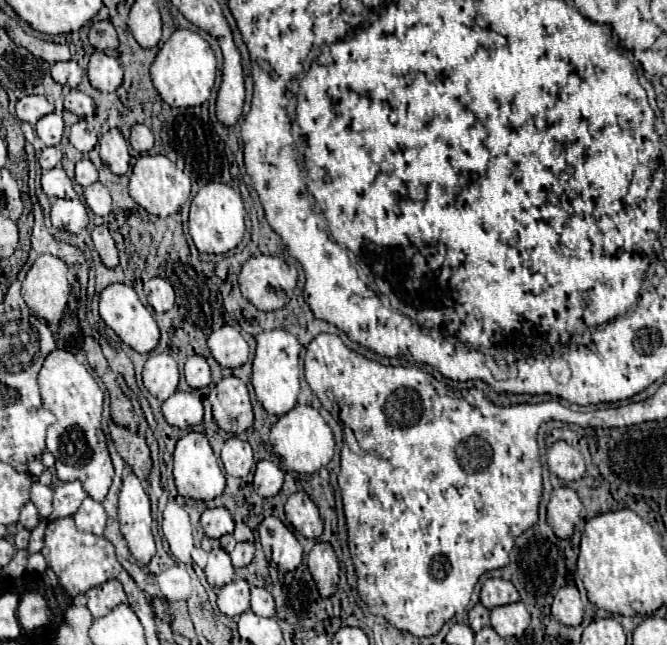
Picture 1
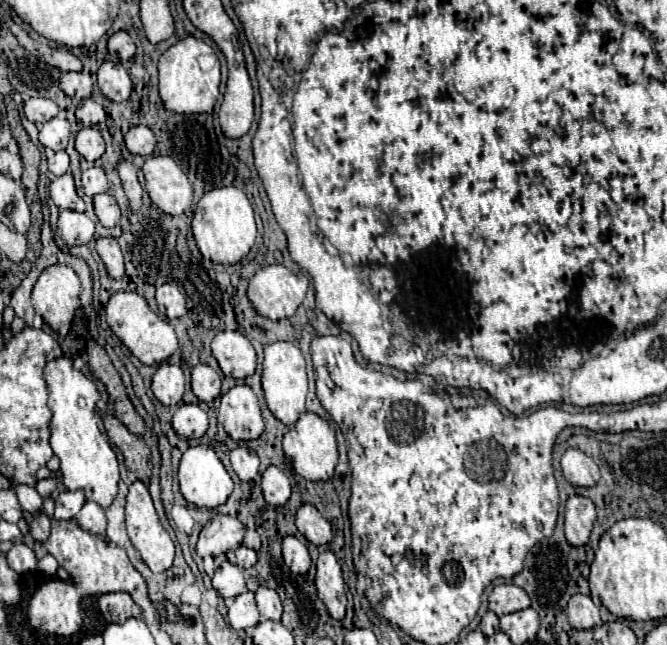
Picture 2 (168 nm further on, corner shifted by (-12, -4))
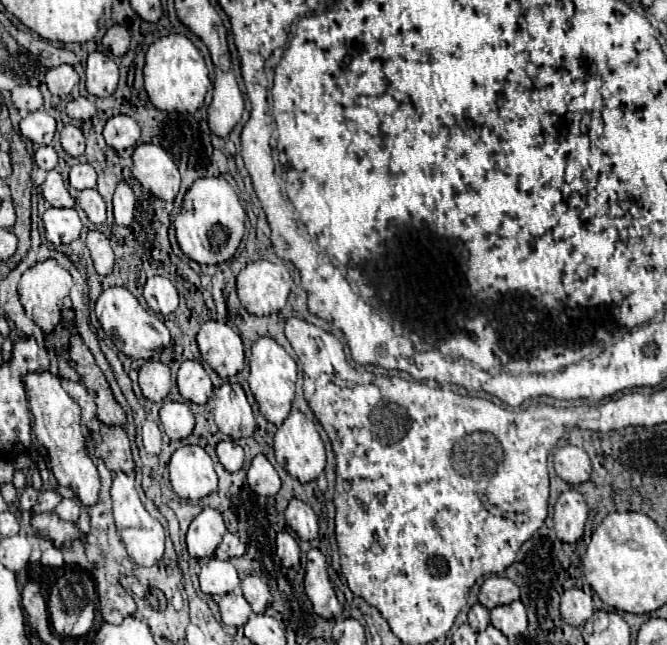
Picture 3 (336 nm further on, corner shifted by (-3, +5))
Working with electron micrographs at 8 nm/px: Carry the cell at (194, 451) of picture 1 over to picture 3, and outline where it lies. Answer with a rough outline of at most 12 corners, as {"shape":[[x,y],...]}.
{"shape":[[181,445],[169,461],[173,491],[199,501],[217,489],[211,457]]}

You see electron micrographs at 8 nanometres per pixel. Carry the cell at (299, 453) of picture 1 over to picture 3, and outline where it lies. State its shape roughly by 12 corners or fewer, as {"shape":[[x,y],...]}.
{"shape":[[299,409],[275,433],[275,457],[301,483],[325,469],[325,445]]}

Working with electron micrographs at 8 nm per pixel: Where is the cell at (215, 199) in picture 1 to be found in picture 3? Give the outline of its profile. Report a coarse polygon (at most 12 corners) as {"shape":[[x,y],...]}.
{"shape":[[221,177],[197,179],[175,219],[179,247],[207,265],[231,259],[245,211]]}

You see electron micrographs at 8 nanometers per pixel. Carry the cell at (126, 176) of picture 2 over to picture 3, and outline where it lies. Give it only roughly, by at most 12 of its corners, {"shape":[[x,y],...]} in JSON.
{"shape":[[127,179],[113,195],[113,215],[119,225],[133,221],[135,195]]}

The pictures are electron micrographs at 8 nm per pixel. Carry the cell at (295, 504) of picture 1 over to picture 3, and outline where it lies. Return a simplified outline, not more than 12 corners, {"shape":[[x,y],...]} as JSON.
{"shape":[[291,499],[287,525],[303,541],[319,533],[315,511]]}

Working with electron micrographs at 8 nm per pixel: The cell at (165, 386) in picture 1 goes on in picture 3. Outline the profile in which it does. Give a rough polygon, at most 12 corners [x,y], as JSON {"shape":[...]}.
{"shape":[[145,361],[139,387],[149,401],[169,395],[171,371],[161,361]]}

